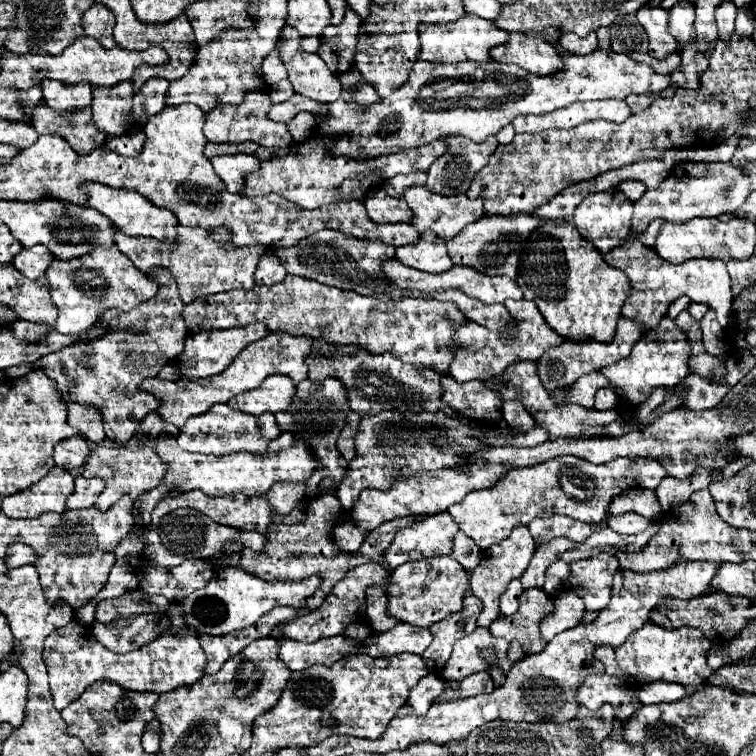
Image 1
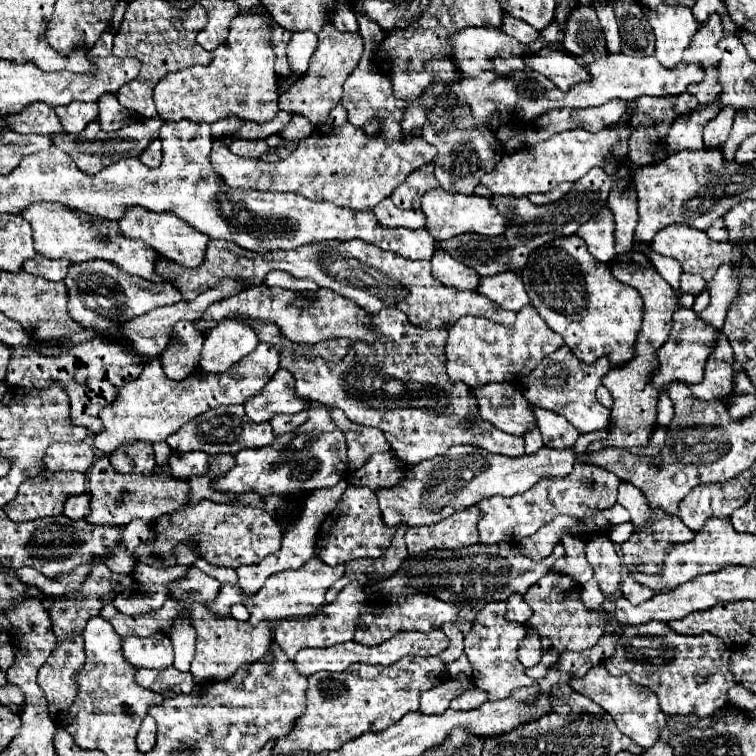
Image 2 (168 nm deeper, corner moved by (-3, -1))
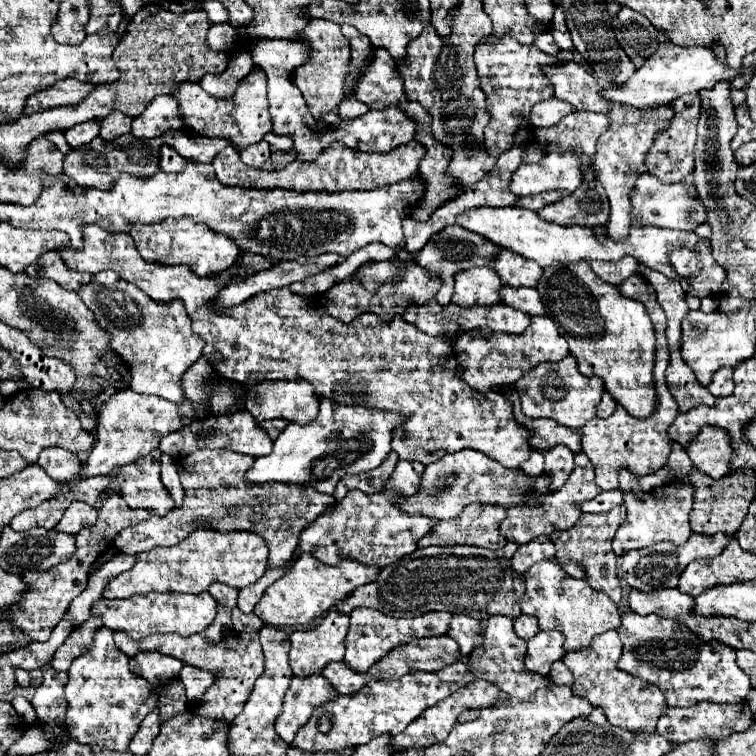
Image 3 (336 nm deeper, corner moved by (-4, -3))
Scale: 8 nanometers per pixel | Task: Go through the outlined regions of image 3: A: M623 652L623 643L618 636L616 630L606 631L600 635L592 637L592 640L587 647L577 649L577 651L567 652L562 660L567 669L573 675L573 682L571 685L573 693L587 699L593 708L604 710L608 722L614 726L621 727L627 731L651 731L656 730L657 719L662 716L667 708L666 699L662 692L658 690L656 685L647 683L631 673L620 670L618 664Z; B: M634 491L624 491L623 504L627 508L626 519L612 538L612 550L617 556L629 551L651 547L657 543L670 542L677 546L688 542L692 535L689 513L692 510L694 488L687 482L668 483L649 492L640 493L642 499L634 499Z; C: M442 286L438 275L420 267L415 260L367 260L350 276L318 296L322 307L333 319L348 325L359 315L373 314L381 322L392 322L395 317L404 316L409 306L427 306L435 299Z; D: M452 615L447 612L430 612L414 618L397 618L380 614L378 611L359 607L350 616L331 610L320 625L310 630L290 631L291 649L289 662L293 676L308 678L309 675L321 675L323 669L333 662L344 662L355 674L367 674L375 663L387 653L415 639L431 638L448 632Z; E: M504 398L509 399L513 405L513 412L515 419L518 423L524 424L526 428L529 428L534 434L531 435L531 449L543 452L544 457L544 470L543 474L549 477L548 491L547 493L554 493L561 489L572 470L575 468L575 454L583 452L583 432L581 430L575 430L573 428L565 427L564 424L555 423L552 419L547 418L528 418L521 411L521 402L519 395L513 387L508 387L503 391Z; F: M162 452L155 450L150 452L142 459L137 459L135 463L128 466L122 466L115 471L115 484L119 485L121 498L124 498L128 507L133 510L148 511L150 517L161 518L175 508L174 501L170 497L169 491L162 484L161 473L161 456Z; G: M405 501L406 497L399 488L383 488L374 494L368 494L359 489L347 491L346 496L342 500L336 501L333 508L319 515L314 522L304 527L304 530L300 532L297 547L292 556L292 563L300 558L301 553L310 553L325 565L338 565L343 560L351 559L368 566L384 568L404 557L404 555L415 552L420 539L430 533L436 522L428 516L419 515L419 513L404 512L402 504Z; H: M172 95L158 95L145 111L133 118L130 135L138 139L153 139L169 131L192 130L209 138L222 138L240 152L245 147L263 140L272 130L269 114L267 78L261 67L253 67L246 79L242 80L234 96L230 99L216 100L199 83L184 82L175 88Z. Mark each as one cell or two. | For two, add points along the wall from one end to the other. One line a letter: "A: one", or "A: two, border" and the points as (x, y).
A: one
B: one
C: one
D: two, border (349, 616), (347, 631), (343, 638), (343, 661)
E: two, border (543, 452), (553, 446), (565, 445), (574, 454)
F: one
G: one
H: two, border (172, 94), (178, 103), (180, 120), (186, 128)

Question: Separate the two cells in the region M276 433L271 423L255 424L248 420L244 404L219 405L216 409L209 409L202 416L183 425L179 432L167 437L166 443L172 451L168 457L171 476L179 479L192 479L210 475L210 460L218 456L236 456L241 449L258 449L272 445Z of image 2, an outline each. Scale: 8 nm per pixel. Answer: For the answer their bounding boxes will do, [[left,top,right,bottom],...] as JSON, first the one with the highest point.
[[166,404,276,456],[168,451,211,479]]

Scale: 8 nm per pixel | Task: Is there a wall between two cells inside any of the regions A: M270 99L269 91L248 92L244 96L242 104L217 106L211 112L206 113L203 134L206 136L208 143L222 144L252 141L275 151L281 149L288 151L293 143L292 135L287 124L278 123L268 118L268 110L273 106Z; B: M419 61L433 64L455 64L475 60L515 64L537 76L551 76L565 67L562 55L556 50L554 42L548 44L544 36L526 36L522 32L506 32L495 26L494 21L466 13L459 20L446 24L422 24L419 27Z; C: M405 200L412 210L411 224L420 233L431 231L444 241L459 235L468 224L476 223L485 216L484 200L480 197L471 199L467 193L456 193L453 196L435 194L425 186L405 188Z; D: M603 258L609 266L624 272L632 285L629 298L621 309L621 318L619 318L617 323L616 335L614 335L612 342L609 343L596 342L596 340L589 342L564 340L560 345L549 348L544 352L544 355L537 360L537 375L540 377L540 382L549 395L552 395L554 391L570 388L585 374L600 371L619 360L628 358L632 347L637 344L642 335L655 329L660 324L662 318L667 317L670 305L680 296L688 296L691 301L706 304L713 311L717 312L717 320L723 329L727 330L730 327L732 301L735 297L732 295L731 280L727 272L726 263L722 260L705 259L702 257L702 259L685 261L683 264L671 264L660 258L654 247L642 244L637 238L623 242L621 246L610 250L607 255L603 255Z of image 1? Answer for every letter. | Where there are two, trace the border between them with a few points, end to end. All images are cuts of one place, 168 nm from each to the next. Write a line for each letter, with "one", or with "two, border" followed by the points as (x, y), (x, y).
A: one
B: two, border (509, 33), (505, 43), (495, 46), (489, 52), (491, 59)
C: one
D: two, border (621, 316), (624, 315), (634, 319), (644, 333)

